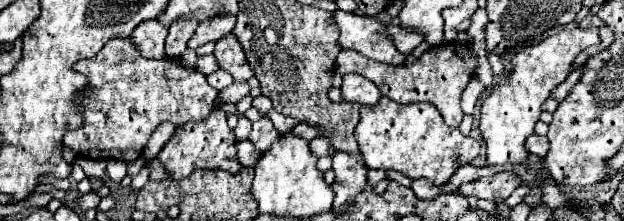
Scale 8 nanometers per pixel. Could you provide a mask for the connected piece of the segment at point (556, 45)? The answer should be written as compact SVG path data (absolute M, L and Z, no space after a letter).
M578 26L564 28L556 36L550 36L542 40L540 44L534 44L530 48L520 50L512 58L512 74L506 82L500 82L490 96L482 102L480 108L480 132L488 146L488 162L492 166L506 166L506 164L524 164L528 162L530 152L526 150L524 142L528 136L534 134L534 124L540 118L542 104L550 98L552 90L566 80L566 76L572 70L572 64L576 56L588 48L600 44L598 28L582 30Z

